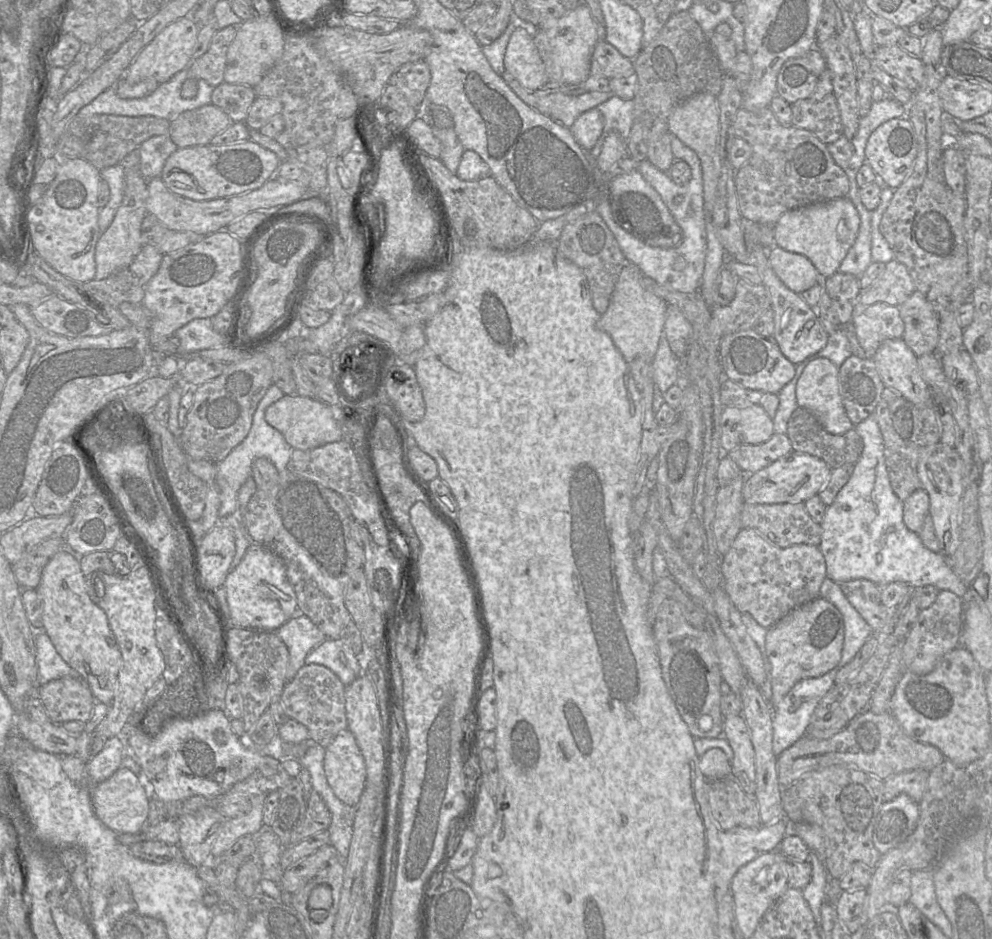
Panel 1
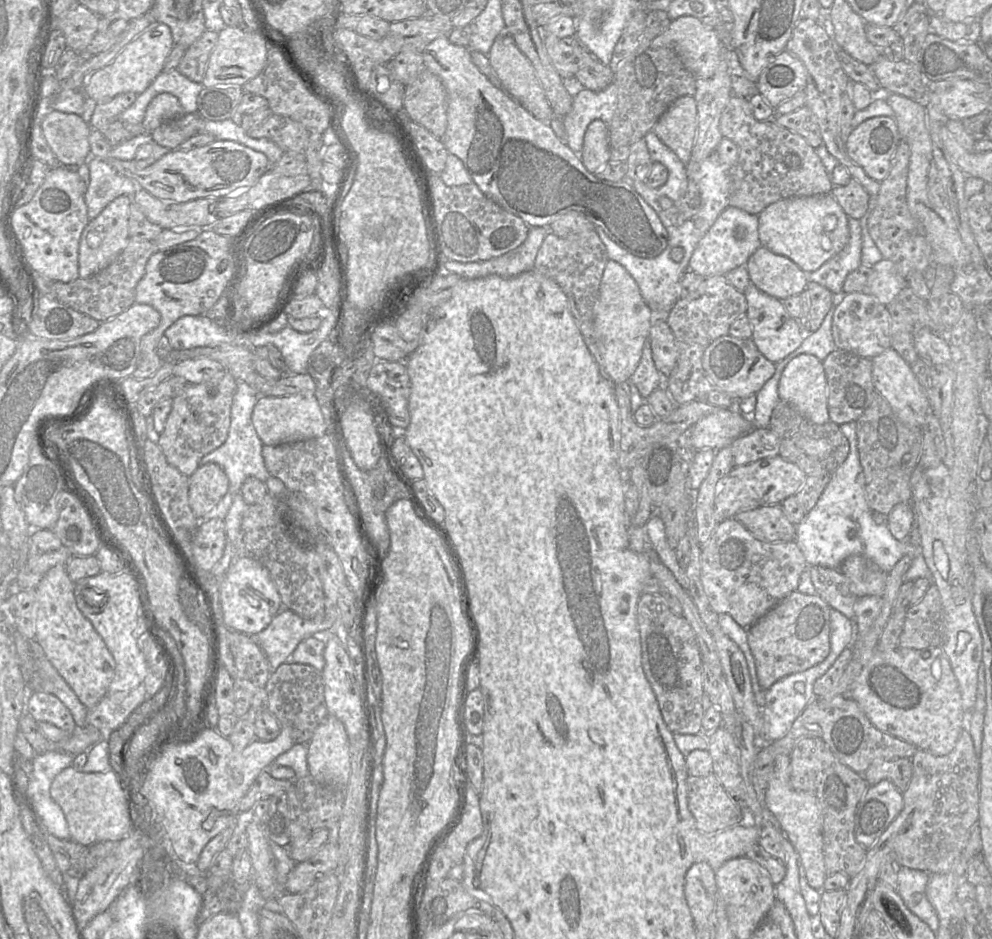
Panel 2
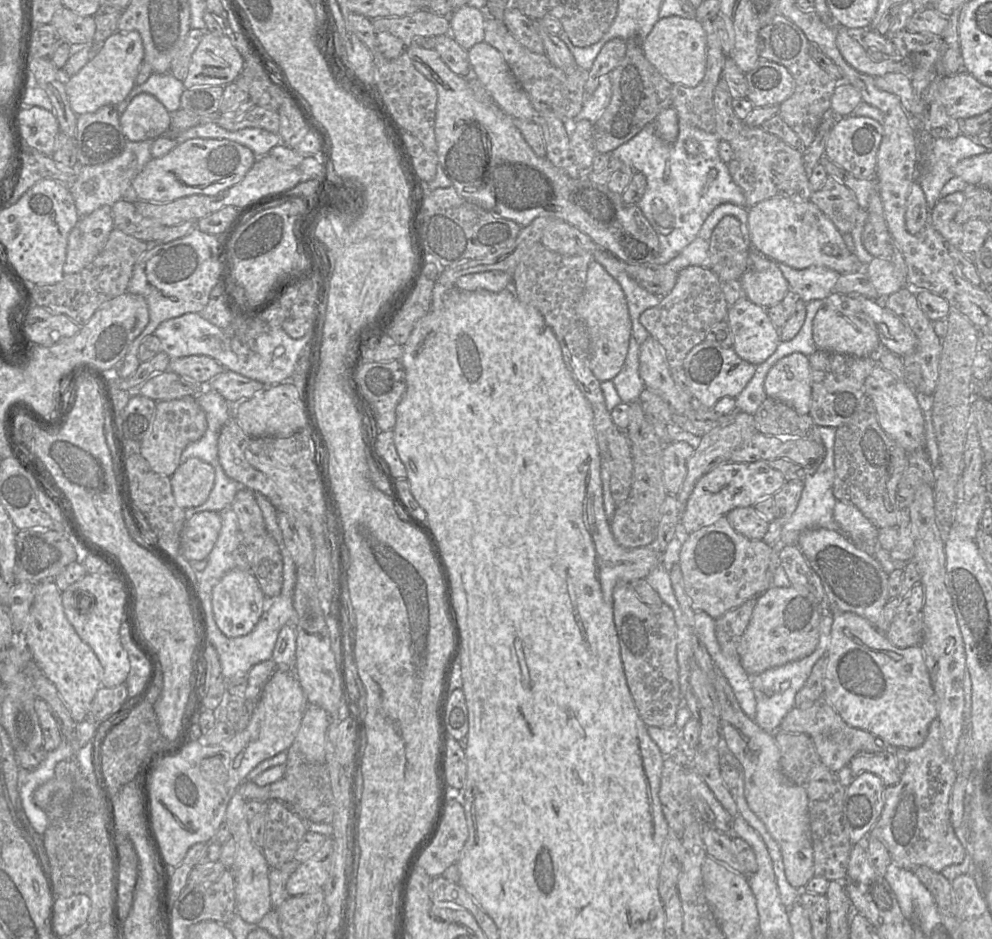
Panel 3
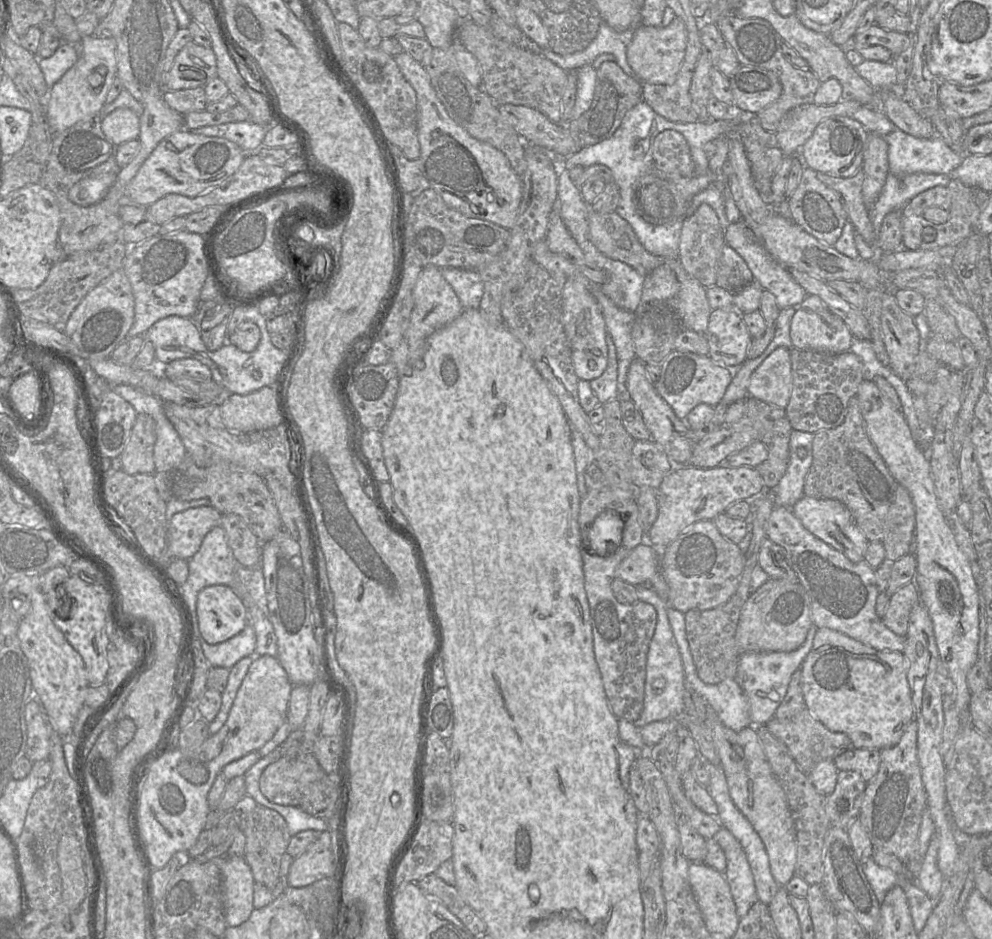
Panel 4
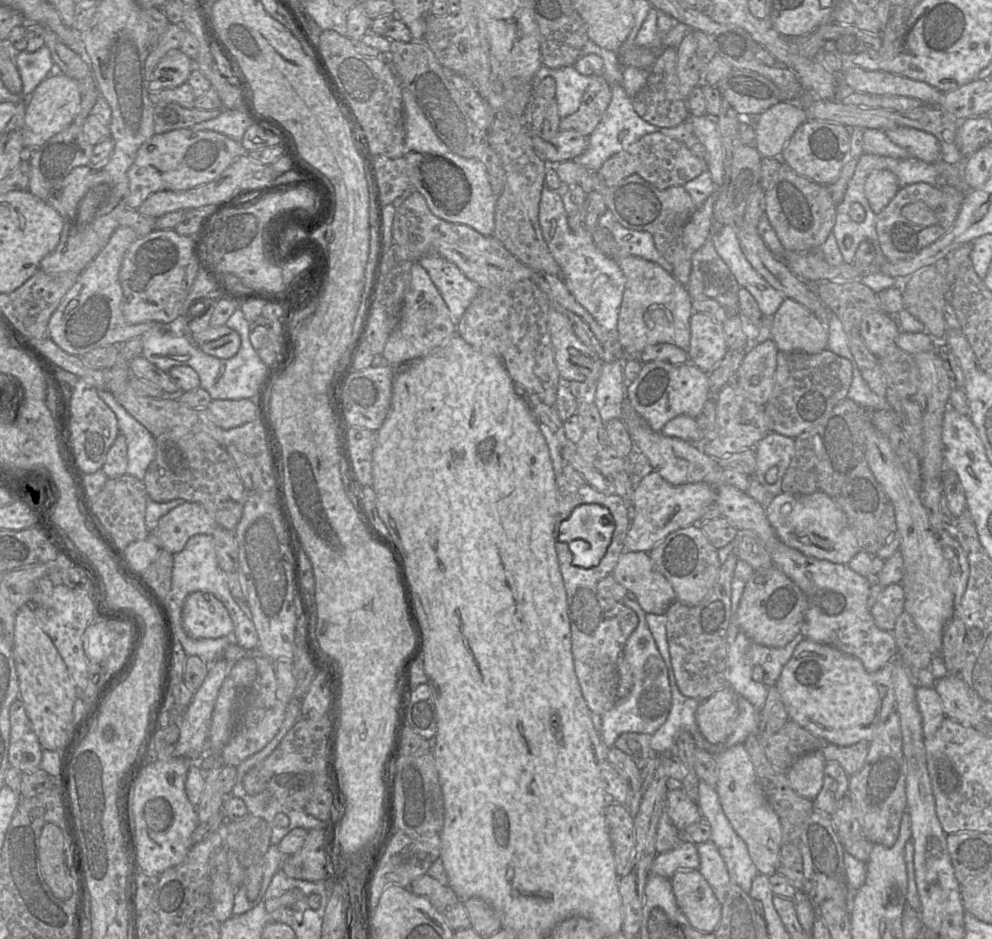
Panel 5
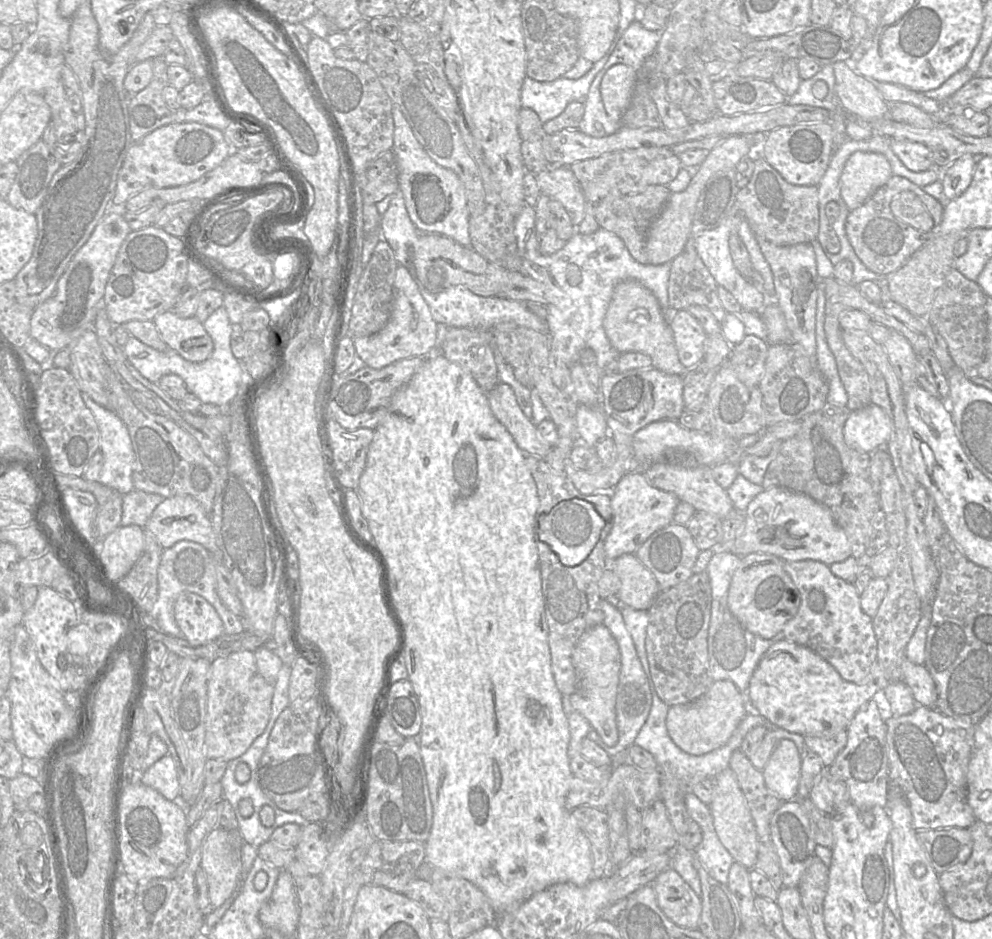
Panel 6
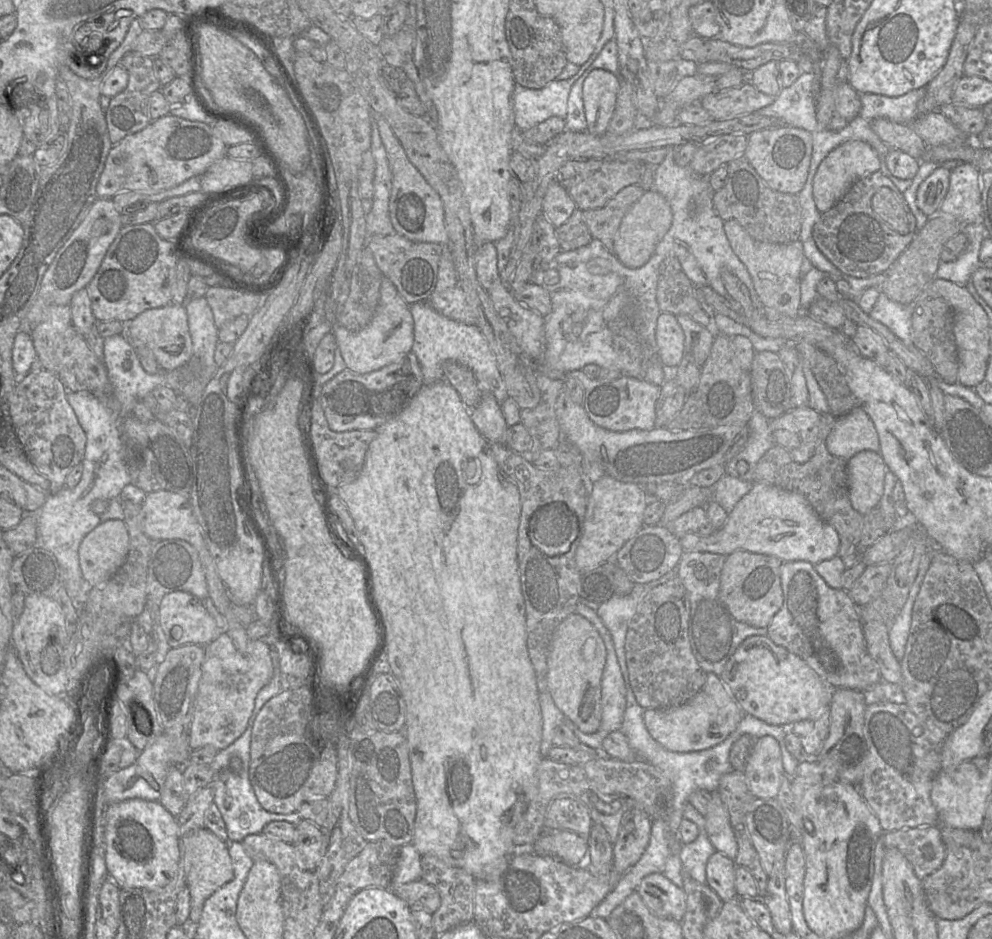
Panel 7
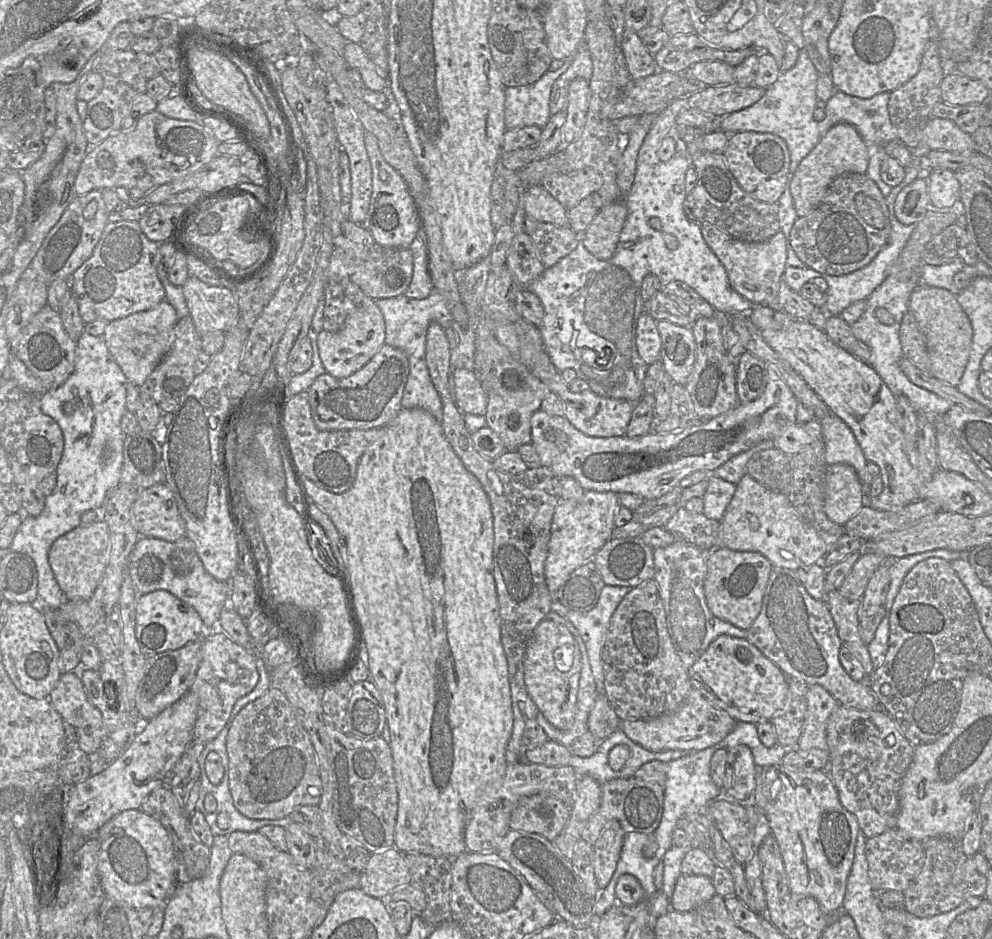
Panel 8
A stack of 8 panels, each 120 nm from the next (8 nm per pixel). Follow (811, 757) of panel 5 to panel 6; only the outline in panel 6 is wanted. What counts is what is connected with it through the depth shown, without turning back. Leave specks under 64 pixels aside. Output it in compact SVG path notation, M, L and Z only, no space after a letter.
M780 740L762 773L766 787L777 798L784 802L795 799L799 795L800 749L790 740Z

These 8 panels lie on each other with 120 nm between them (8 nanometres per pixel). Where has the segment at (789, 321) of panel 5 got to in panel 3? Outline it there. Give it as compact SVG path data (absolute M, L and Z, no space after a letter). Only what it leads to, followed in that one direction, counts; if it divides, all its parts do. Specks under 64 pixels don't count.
M833 292L822 302L822 306L812 321L813 340L818 350L857 357L871 357L881 349L875 324L863 310L859 299Z

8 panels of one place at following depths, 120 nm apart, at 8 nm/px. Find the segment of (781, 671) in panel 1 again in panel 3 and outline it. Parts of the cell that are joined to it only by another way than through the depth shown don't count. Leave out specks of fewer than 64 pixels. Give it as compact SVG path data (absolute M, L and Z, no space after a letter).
M771 586L756 598L749 623L737 642L742 667L750 675L800 660L812 654L819 642L823 614L818 600L807 589Z

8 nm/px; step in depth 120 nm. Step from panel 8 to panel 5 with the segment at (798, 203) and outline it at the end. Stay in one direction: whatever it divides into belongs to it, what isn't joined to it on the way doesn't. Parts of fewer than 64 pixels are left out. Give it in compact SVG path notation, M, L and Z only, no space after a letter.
M875 170L865 181L864 192L873 213L879 213L900 188L897 176L888 170Z

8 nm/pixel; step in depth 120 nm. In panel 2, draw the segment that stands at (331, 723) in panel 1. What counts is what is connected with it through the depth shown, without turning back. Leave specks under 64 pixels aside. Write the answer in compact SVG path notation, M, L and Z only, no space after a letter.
M281 664L272 672L264 689L268 699L267 711L275 715L284 726L295 731L296 742L307 744L316 728L329 715L324 699L321 670L313 666Z

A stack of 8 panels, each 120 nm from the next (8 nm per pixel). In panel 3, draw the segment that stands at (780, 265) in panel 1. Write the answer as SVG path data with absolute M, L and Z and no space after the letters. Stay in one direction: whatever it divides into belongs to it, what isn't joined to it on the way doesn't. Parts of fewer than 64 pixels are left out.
M754 250L739 278L744 297L764 308L780 303L789 293L789 285L774 260Z

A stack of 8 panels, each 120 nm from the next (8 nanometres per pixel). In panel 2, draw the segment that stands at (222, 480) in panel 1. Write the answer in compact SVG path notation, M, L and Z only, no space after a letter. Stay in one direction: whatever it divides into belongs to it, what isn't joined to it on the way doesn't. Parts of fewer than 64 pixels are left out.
M240 382L238 384L233 395L231 419L227 438L222 445L205 455L200 461L200 464L214 463L219 465L229 480L228 490L224 497L200 520L209 520L213 518L223 520L230 509L235 496L240 492L242 485L248 478L255 477L265 482L270 477L262 456L262 448L264 444L257 435L251 420L253 408L259 397L260 395L257 390L247 383Z

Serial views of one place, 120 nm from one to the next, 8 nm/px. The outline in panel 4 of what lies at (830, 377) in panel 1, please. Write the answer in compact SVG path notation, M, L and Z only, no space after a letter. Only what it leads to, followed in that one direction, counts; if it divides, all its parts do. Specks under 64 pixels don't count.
M789 348L775 349L753 372L748 387L751 398L785 408L789 403L793 373Z

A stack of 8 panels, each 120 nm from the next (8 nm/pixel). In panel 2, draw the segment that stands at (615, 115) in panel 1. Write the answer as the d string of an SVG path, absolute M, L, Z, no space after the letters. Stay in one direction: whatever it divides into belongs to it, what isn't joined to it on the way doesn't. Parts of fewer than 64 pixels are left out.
M612 82L605 89L582 89L573 99L571 111L563 118L567 145L580 154L588 125L596 119L610 123L617 106L618 91Z

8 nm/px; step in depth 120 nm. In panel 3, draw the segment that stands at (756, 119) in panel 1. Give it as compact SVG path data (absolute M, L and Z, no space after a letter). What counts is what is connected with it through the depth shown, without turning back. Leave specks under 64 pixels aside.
M720 79L714 90L715 130L714 134L728 142L733 149L733 157L727 163L734 183L745 198L745 207L773 197L808 198L811 193L809 178L805 172L803 151L798 150L778 137L763 131L759 126L749 126L737 117L733 110L733 98L725 82Z

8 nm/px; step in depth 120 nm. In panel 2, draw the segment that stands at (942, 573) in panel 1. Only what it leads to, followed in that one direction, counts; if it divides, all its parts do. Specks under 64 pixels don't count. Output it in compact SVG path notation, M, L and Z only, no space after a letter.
M855 422L845 423L840 425L840 429L850 441L850 454L847 460L831 473L831 479L816 505L808 511L804 519L796 525L794 542L802 551L808 566L823 566L831 569L838 569L847 557L851 555L861 555L871 560L882 571L888 574L902 557L910 556L912 561L904 575L904 581L913 582L918 578L930 580L931 572L925 563L925 560L920 555L918 547L912 545L907 540L900 541L895 539L885 522L877 523L875 521L874 514L879 513L875 513L869 508L865 498L863 487L864 476L862 474L856 442L856 424Z

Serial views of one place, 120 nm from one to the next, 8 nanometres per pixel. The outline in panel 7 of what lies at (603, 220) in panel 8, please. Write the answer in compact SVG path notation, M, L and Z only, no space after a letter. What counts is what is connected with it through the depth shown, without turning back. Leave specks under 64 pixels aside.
M654 190L647 191L625 214L613 241L613 251L626 266L644 266L654 254L672 224L672 210L667 200Z

